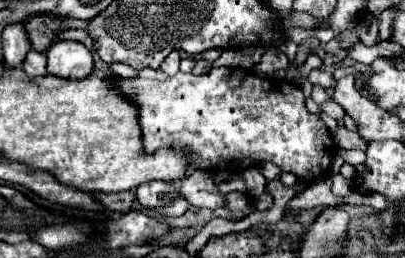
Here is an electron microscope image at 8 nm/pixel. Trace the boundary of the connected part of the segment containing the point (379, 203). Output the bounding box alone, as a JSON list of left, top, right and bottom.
[342,192,387,211]

